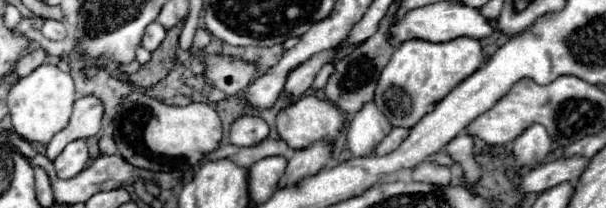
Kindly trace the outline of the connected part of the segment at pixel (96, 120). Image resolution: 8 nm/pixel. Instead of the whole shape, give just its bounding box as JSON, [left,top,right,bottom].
[47,95,103,159]

